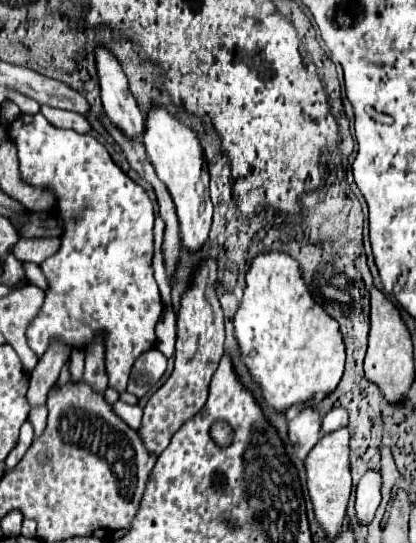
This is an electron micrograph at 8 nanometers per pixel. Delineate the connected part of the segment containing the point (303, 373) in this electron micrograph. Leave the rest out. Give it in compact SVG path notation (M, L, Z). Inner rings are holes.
M263 252L255 256L247 270L247 286L241 300L241 306L235 314L235 336L241 346L243 360L263 390L265 402L277 412L285 412L293 404L305 404L315 398L321 390L325 396L333 392L341 380L345 364L345 344L337 326L321 306L317 306L313 294L307 290L305 280L301 278L301 268L285 252Z

